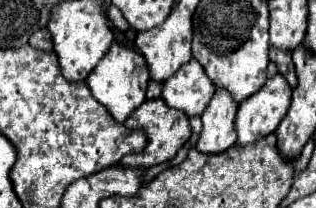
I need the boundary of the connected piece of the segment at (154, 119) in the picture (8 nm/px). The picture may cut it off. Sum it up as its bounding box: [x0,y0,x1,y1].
[120,98,192,168]

